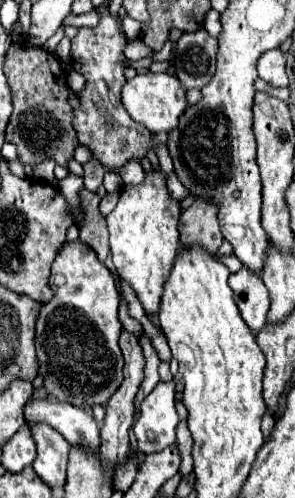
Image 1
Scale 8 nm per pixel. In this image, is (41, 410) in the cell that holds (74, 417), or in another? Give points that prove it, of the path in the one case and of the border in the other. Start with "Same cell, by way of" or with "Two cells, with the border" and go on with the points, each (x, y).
Same cell, by way of (63, 411)

